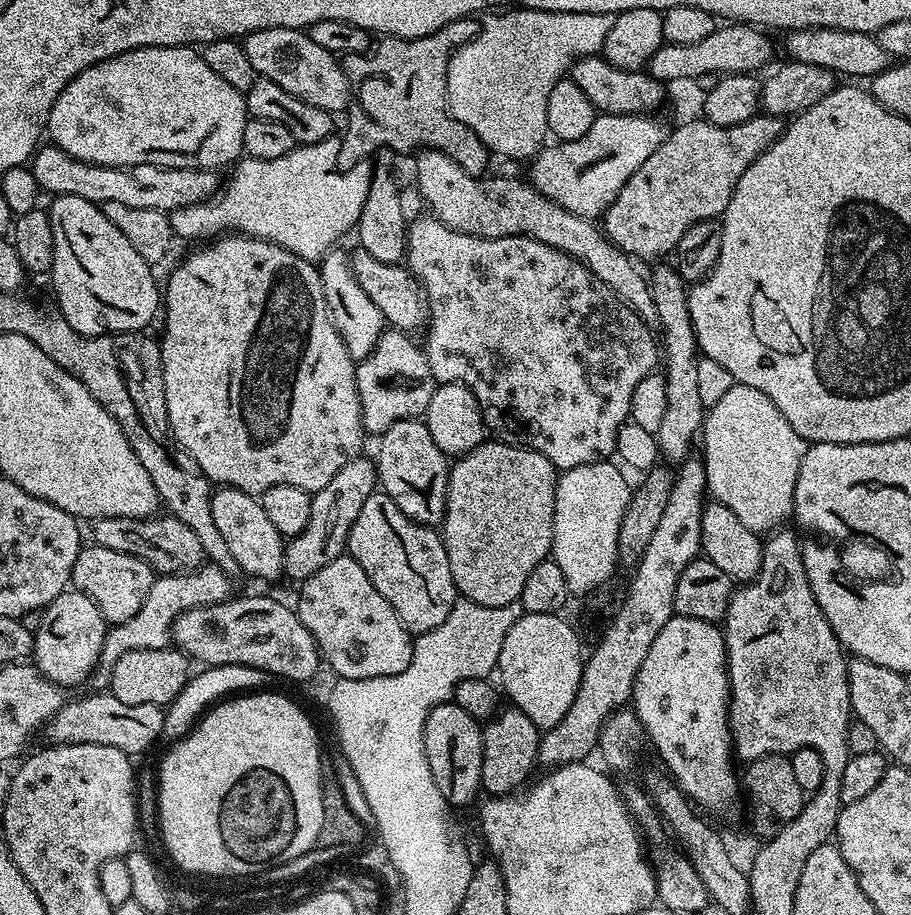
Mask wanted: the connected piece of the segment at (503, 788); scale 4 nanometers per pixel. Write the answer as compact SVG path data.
M513 706L507 708L505 712L497 711L482 728L484 745L480 787L492 798L510 796L523 789L529 783L528 775L531 774L532 767L537 767L538 764L536 755L540 749L541 729L522 710Z

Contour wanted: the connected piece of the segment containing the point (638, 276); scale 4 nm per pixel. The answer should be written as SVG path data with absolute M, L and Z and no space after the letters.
M426 148L415 153L416 159L416 188L420 191L422 199L428 203L427 211L436 219L445 224L447 228L458 230L462 234L481 236L482 238L506 238L507 236L525 236L534 238L551 248L557 248L559 252L565 252L573 256L581 264L585 264L600 281L616 293L618 299L624 301L628 307L635 310L649 326L659 325L660 320L655 312L655 304L652 301L652 294L649 288L649 277L640 273L637 261L628 253L622 251L618 245L613 244L599 227L596 228L591 219L587 216L579 216L562 206L558 206L550 198L546 198L541 192L532 187L531 183L520 180L507 180L504 176L471 176L454 162L446 154L442 154L433 148Z

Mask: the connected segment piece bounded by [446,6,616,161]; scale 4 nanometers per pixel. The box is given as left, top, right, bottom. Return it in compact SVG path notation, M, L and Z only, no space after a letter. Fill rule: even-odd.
M513 6L509 12L504 11L485 15L479 21L480 29L476 36L449 55L446 70L448 110L454 119L470 126L470 130L478 134L489 153L496 155L497 152L498 155L509 156L512 160L527 161L545 147L544 136L549 135L546 102L550 98L550 90L554 90L556 83L577 60L603 53L606 34L610 34L610 29L614 27L616 16L547 12L519 6Z

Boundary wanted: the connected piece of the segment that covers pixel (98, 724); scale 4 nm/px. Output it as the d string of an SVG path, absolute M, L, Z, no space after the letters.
M111 694L104 696L86 696L82 700L74 700L70 704L63 703L61 708L46 725L46 733L53 745L58 744L97 744L98 746L114 746L114 750L122 750L129 758L136 758L155 740L161 739L165 709L159 704L143 704L142 706L126 706L126 702L118 702Z

